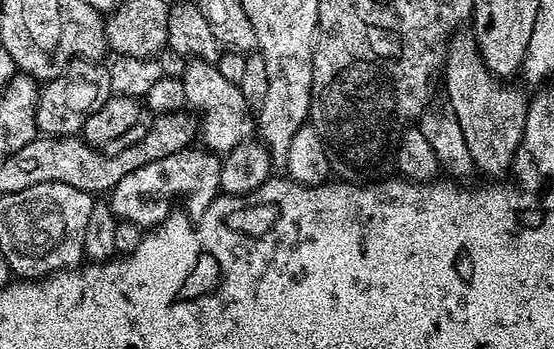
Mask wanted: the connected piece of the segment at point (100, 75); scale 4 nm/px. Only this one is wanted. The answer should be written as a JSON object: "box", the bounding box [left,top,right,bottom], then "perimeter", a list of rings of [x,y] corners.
{"box":[35,59,111,136],"perimeter":[[[72,59],[58,75],[42,86],[38,105],[35,107],[36,128],[43,135],[76,136],[82,132],[88,114],[100,108],[111,94],[106,64]]]}

